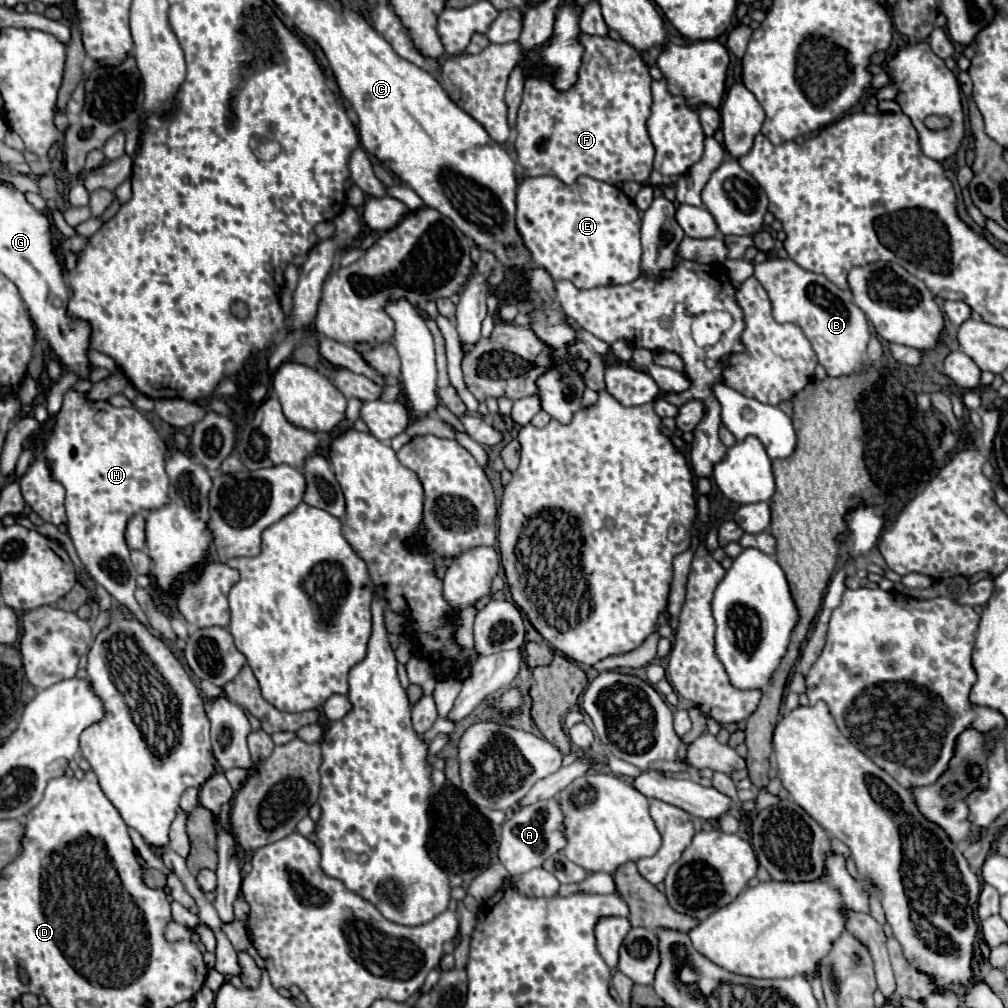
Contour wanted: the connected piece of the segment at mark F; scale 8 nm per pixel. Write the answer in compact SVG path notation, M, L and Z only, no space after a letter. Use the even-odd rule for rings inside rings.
M581 35L585 47L583 65L577 83L567 91L555 91L547 81L527 77L525 93L517 115L515 131L515 151L517 161L523 167L523 177L555 175L563 183L575 183L579 175L593 177L605 183L647 183L653 171L653 145L647 135L647 119L651 115L651 75L643 57L625 41L613 41L609 37Z

